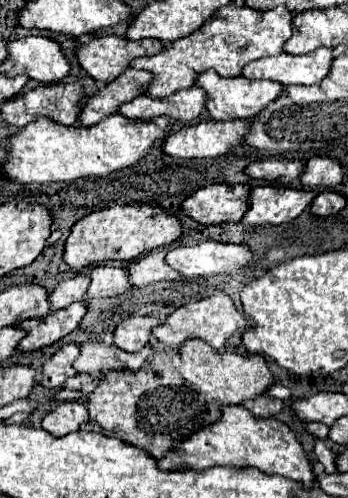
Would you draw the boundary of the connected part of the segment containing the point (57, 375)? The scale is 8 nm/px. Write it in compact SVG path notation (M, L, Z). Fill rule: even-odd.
M66 344L62 346L50 360L44 364L44 378L42 384L46 388L60 388L66 378L76 376L78 372L74 370L72 362L80 356L80 348L76 344Z

